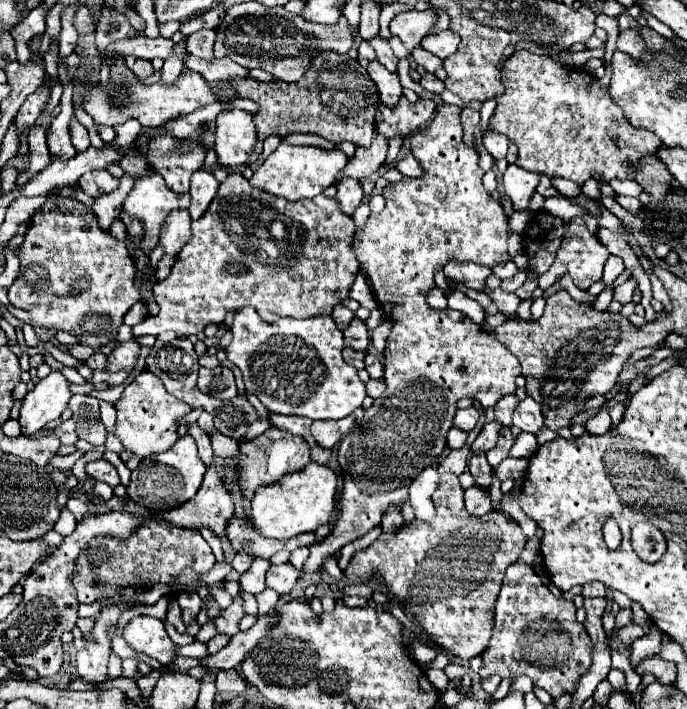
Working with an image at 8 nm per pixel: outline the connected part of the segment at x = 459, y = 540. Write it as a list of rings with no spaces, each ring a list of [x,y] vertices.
[[[443,473],[439,477],[437,491],[433,493],[433,505],[437,511],[433,521],[405,521],[399,531],[381,533],[367,549],[357,551],[345,569],[345,577],[349,583],[365,583],[373,577],[381,577],[381,583],[385,583],[389,593],[415,617],[421,627],[421,635],[427,635],[437,647],[457,655],[459,659],[469,661],[471,657],[481,655],[489,643],[495,601],[505,569],[519,559],[527,537],[515,521],[505,521],[501,515],[497,515],[495,523],[483,523],[483,519],[467,515],[463,505],[463,487],[453,473]]]

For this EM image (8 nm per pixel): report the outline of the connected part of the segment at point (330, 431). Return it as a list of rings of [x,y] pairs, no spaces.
[[[349,415],[349,417],[341,419],[341,421],[313,421],[311,435],[315,437],[317,445],[321,445],[325,449],[331,449],[331,447],[335,447],[335,443],[343,435],[347,435],[351,431],[353,423],[355,423],[353,415]]]

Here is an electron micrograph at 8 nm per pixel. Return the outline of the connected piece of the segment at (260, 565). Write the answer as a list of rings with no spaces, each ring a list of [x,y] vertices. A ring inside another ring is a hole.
[[[255,559],[255,561],[251,563],[251,567],[239,577],[241,589],[247,591],[247,593],[253,593],[253,595],[261,593],[261,591],[267,587],[267,585],[265,585],[265,573],[267,573],[269,567],[271,567],[269,561]]]

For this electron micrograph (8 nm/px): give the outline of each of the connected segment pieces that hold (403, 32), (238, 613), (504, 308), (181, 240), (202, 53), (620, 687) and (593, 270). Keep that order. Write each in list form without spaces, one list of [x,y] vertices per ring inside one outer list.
[[[425,9],[425,11],[403,11],[397,13],[391,23],[389,23],[389,31],[399,37],[403,41],[403,45],[411,51],[415,47],[419,47],[421,39],[429,33],[429,29],[433,29],[437,23],[437,13],[433,9]]]
[[[235,597],[235,599],[233,599],[233,603],[231,603],[225,611],[221,611],[221,615],[219,615],[217,619],[213,619],[217,633],[233,637],[233,633],[237,633],[237,631],[239,631],[239,619],[245,615],[241,605],[243,605],[241,597]]]
[[[485,285],[485,289],[483,289],[483,293],[487,293],[489,299],[499,305],[499,311],[501,311],[503,315],[515,317],[515,311],[517,311],[517,307],[519,307],[519,297],[517,297],[515,293],[507,293],[507,291],[503,291],[501,287],[491,289],[491,287],[487,287],[487,285]]]
[[[185,209],[169,213],[163,229],[161,229],[161,247],[169,257],[177,257],[177,253],[189,243],[191,237],[191,217]]]
[[[197,31],[187,37],[187,51],[189,51],[189,55],[211,59],[213,41],[215,41],[215,31]]]
[[[611,669],[611,673],[609,673],[609,683],[615,687],[615,691],[623,691],[623,693],[629,693],[627,691],[627,685],[625,685],[625,675],[623,675],[623,671],[619,671],[619,669]]]
[[[575,217],[575,219],[569,221],[567,231],[563,233],[563,241],[561,241],[561,247],[559,247],[559,251],[557,251],[557,255],[555,255],[553,265],[551,265],[543,275],[539,275],[539,287],[545,291],[545,289],[549,289],[559,277],[569,275],[579,289],[587,291],[593,283],[601,281],[601,277],[603,277],[603,265],[605,265],[605,261],[607,261],[609,255],[611,255],[611,253],[607,251],[607,247],[601,245],[601,243],[597,241],[597,237],[587,229],[585,221],[583,221],[581,217]]]

